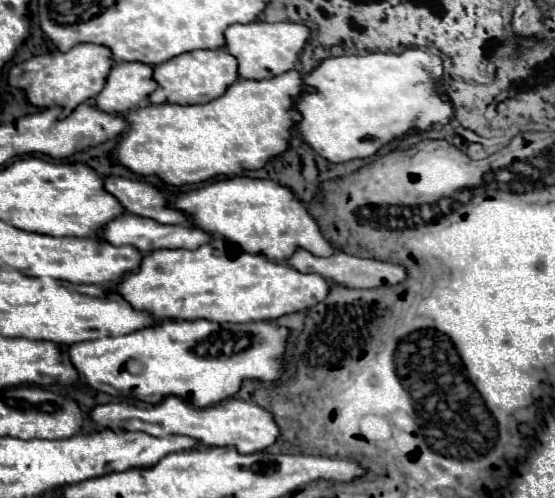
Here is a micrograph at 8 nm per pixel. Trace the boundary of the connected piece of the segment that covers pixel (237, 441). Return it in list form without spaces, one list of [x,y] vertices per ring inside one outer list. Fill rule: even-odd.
[[[169,396],[163,402],[151,406],[151,408],[139,408],[127,402],[109,402],[95,406],[89,412],[89,420],[93,430],[113,430],[113,432],[145,432],[155,438],[165,438],[165,436],[189,436],[199,442],[203,448],[225,448],[233,446],[237,448],[239,454],[253,454],[259,452],[267,446],[271,446],[277,436],[279,428],[273,422],[273,416],[255,406],[253,402],[243,402],[243,400],[225,400],[215,406],[207,408],[195,408],[189,406],[185,400],[177,396]]]

